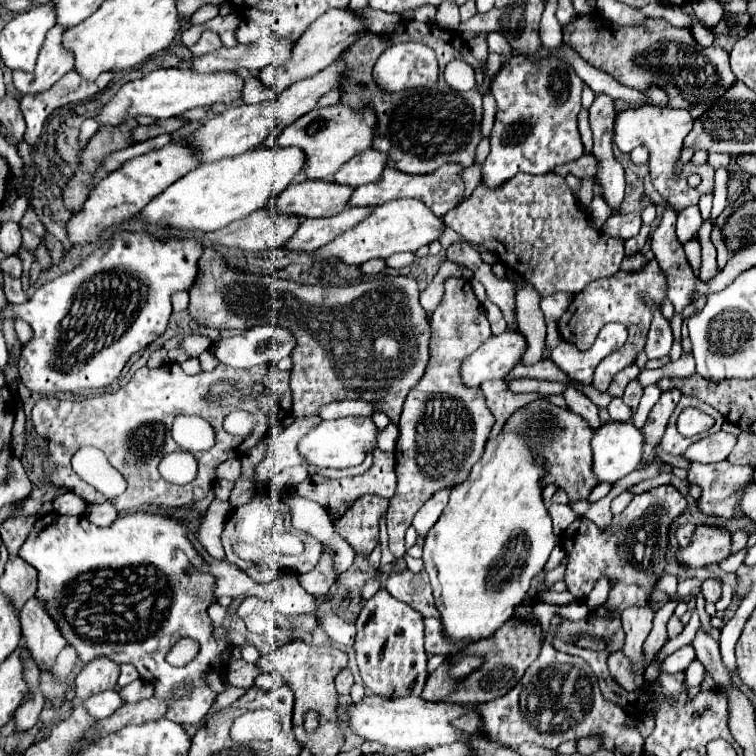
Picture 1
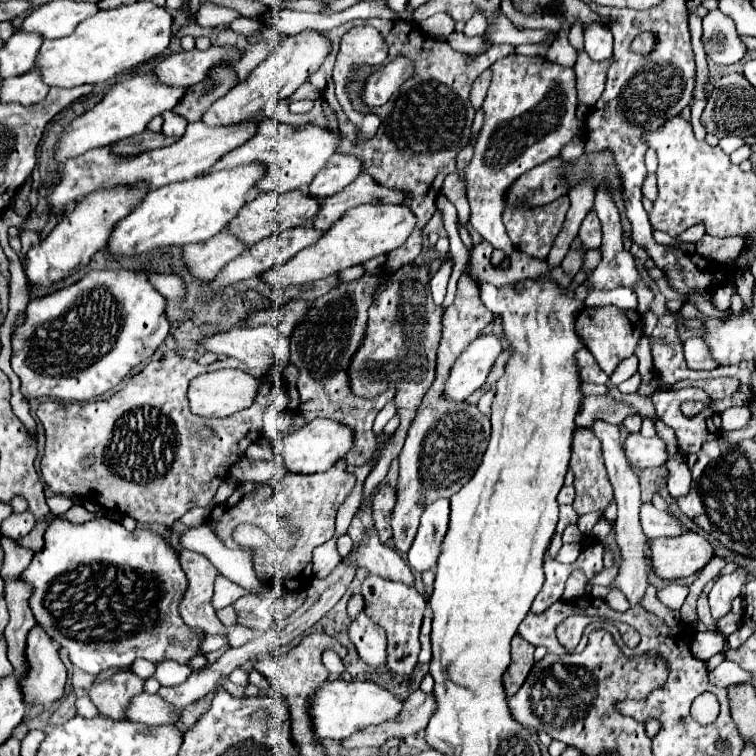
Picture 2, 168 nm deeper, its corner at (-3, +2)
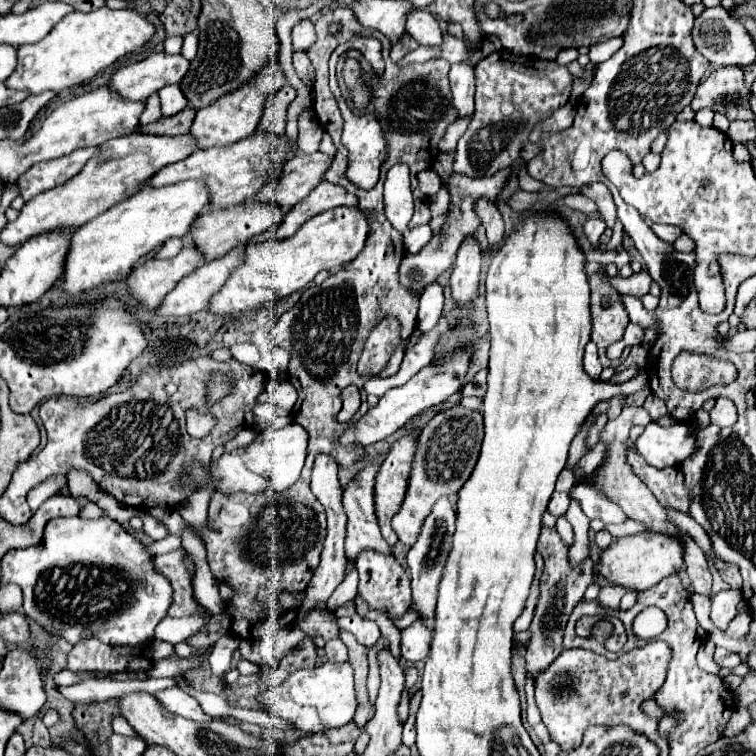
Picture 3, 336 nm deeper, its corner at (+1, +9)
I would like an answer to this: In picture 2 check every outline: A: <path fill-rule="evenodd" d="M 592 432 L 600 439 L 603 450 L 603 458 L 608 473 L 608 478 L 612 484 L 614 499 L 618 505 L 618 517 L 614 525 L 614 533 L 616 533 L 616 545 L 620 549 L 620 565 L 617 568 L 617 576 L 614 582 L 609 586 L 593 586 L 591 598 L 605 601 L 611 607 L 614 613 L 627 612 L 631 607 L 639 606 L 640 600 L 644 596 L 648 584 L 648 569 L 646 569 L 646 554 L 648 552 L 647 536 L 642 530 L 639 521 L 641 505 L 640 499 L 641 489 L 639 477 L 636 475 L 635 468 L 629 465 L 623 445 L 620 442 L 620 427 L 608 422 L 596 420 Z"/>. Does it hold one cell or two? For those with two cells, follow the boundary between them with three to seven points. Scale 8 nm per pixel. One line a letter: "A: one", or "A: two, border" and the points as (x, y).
A: two, border (604, 600), (604, 597), (611, 589), (618, 589), (631, 606)

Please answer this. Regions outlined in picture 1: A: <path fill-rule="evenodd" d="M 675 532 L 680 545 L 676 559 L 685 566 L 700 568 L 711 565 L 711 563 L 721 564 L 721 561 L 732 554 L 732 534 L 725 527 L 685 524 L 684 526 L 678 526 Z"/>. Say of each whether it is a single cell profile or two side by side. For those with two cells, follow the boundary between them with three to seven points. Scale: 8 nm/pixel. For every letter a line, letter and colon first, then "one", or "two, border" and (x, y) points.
A: two, border (696, 525), (690, 541), (680, 548)

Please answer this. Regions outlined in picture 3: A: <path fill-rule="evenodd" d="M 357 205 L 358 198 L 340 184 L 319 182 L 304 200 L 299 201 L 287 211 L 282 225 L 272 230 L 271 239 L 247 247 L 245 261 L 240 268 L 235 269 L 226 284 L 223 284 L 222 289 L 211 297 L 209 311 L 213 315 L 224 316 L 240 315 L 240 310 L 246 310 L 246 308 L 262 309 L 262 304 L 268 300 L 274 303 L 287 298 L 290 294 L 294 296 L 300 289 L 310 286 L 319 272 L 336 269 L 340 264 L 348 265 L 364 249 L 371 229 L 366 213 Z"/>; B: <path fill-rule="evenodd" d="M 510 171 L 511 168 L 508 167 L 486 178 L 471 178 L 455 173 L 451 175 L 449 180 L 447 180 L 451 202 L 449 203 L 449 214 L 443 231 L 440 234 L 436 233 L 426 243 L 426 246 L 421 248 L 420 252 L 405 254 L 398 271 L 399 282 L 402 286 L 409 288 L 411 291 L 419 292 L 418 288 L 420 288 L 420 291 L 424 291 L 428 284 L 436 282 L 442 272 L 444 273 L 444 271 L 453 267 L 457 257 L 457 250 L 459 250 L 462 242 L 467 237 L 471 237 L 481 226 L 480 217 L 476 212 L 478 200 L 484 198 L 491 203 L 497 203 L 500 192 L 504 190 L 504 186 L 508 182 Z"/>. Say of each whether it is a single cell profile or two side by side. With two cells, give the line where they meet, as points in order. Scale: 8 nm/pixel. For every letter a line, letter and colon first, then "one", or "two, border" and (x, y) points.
A: two, border (356, 205), (337, 205), (326, 209), (308, 219), (292, 235), (272, 238)
B: one

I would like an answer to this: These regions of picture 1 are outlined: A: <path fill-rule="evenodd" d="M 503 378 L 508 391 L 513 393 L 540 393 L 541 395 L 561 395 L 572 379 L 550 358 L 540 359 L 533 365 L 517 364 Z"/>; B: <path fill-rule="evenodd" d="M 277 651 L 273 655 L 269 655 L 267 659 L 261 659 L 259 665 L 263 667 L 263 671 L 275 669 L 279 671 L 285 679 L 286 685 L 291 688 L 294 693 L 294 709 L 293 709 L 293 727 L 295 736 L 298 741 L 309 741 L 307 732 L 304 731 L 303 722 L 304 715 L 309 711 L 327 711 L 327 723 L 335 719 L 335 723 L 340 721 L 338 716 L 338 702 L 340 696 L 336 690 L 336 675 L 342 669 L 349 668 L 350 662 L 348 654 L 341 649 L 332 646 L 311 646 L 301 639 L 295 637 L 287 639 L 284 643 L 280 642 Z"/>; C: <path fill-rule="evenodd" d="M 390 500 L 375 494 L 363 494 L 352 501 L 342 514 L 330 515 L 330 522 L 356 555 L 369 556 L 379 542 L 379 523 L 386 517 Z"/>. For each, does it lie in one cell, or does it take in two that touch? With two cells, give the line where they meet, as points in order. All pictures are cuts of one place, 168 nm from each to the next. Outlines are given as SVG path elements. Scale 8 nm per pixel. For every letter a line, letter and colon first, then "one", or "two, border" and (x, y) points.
A: two, border (506, 383), (513, 378), (538, 377), (551, 380), (556, 379), (566, 385)
B: one
C: one

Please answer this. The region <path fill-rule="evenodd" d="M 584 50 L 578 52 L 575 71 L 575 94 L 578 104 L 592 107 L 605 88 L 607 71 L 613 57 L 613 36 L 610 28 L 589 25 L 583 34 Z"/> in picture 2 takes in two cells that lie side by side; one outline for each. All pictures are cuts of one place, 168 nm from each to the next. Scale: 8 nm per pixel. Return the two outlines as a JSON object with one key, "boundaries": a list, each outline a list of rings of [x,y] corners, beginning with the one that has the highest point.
{"boundaries":[[[[589,25],[583,34],[584,50],[592,61],[611,60],[613,57],[613,36],[610,28]]],[[[585,50],[578,52],[575,71],[575,94],[578,104],[592,107],[600,99],[605,88],[611,60],[592,61]]]]}

